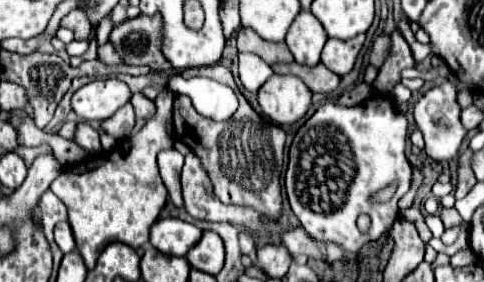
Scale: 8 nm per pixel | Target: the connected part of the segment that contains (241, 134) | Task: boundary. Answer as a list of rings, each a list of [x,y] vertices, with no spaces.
[[[221,66],[221,72],[181,72],[183,78],[195,78],[205,76],[215,82],[227,84],[235,90],[239,98],[239,110],[233,114],[227,122],[215,122],[205,116],[199,116],[193,108],[189,96],[177,96],[175,98],[175,136],[185,142],[205,166],[213,186],[215,194],[221,202],[237,204],[237,206],[251,206],[257,212],[261,212],[269,220],[277,220],[281,216],[281,168],[283,168],[283,146],[285,146],[285,132],[265,122],[243,98],[239,92],[231,70]]]

